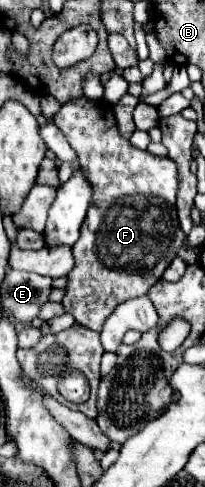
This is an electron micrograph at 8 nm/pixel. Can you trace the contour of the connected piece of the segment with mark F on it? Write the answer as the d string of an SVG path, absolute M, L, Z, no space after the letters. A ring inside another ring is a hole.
M87 97L71 99L53 117L53 123L59 127L59 131L67 137L71 147L77 151L81 167L87 179L93 183L93 203L81 227L81 237L73 245L75 267L67 275L69 281L63 305L79 325L101 331L107 315L119 303L145 295L149 287L157 279L161 279L163 271L173 261L177 249L185 241L185 233L179 227L177 209L175 209L175 195L179 189L177 163L173 163L173 159L169 157L149 155L149 151L131 147L129 141L119 135L111 105L105 99L99 101L91 101Z

